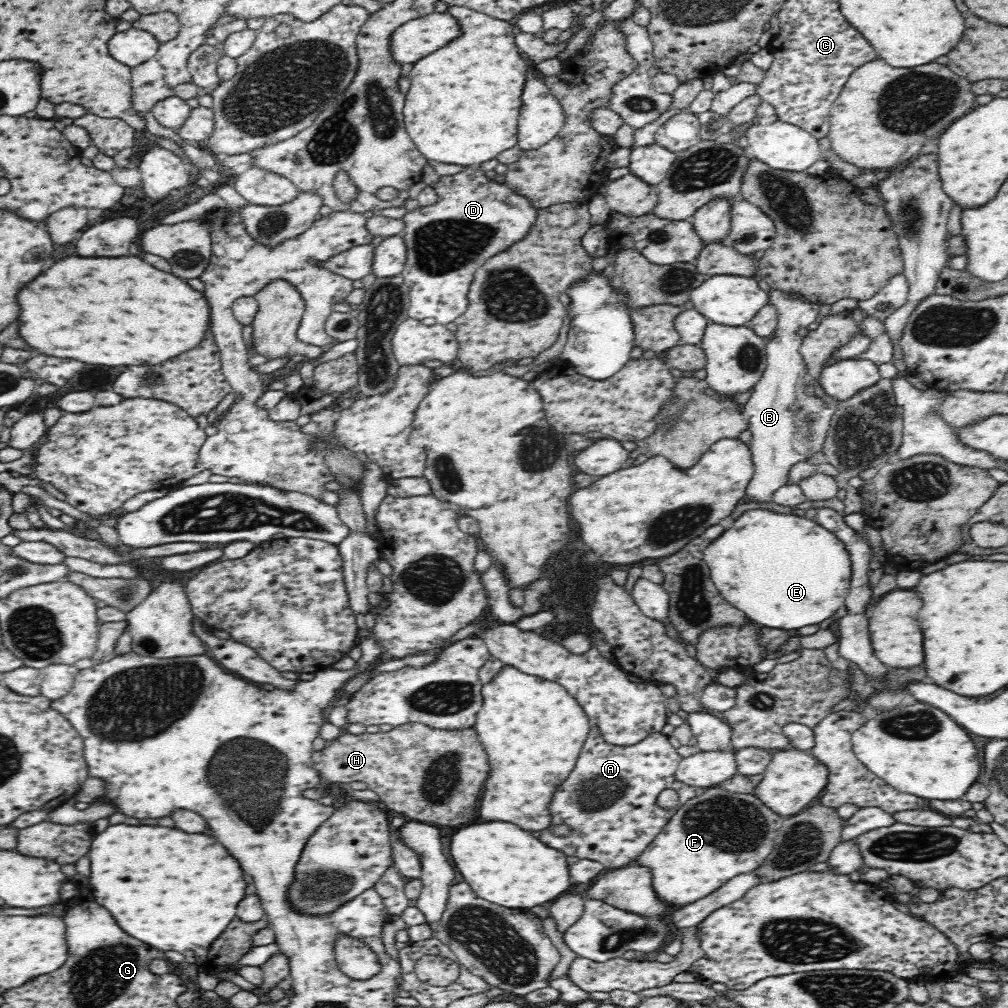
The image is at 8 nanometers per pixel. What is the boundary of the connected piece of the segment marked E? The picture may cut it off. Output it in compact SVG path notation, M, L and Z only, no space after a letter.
M750 509L743 512L736 519L734 524L724 530L722 535L714 540L704 551L704 560L709 566L709 573L715 587L730 604L742 611L748 619L752 619L762 627L796 631L803 626L820 624L823 620L829 619L838 608L844 606L844 598L848 596L848 588L851 584L851 558L846 550L845 544L838 539L830 530L823 528L816 520L808 519L803 513L780 513L768 509Z

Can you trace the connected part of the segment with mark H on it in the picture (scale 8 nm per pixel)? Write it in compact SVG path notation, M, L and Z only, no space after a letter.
M408 723L388 732L353 735L341 732L311 756L312 767L328 782L349 783L373 790L386 806L408 820L440 826L458 826L478 814L478 802L490 776L490 762L474 728L438 730L422 723Z

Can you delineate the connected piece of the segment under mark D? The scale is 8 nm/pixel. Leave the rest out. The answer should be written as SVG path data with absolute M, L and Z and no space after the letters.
M478 166L467 167L464 172L459 171L452 176L442 176L432 188L438 194L438 200L429 206L416 208L403 217L406 221L406 228L402 233L407 248L407 260L400 275L409 290L407 315L414 320L446 325L466 310L474 270L482 266L488 258L522 240L536 222L541 208L536 207L532 199L513 192L505 183L486 179Z

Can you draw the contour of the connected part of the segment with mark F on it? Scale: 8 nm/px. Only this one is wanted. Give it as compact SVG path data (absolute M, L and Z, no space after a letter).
M720 786L705 789L678 807L662 832L656 835L634 863L650 871L652 888L660 900L682 907L709 896L734 876L756 870L773 851L784 819L785 817L766 806L756 793L732 792Z

